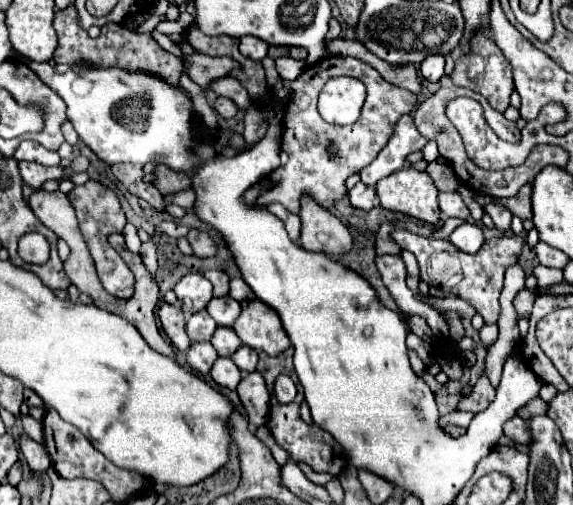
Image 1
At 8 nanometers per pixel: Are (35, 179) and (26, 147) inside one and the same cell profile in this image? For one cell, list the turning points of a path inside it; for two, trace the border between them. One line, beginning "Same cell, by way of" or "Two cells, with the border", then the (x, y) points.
Two cells, with the border (19, 162), (31, 161), (36, 162), (40, 165), (59, 165)

